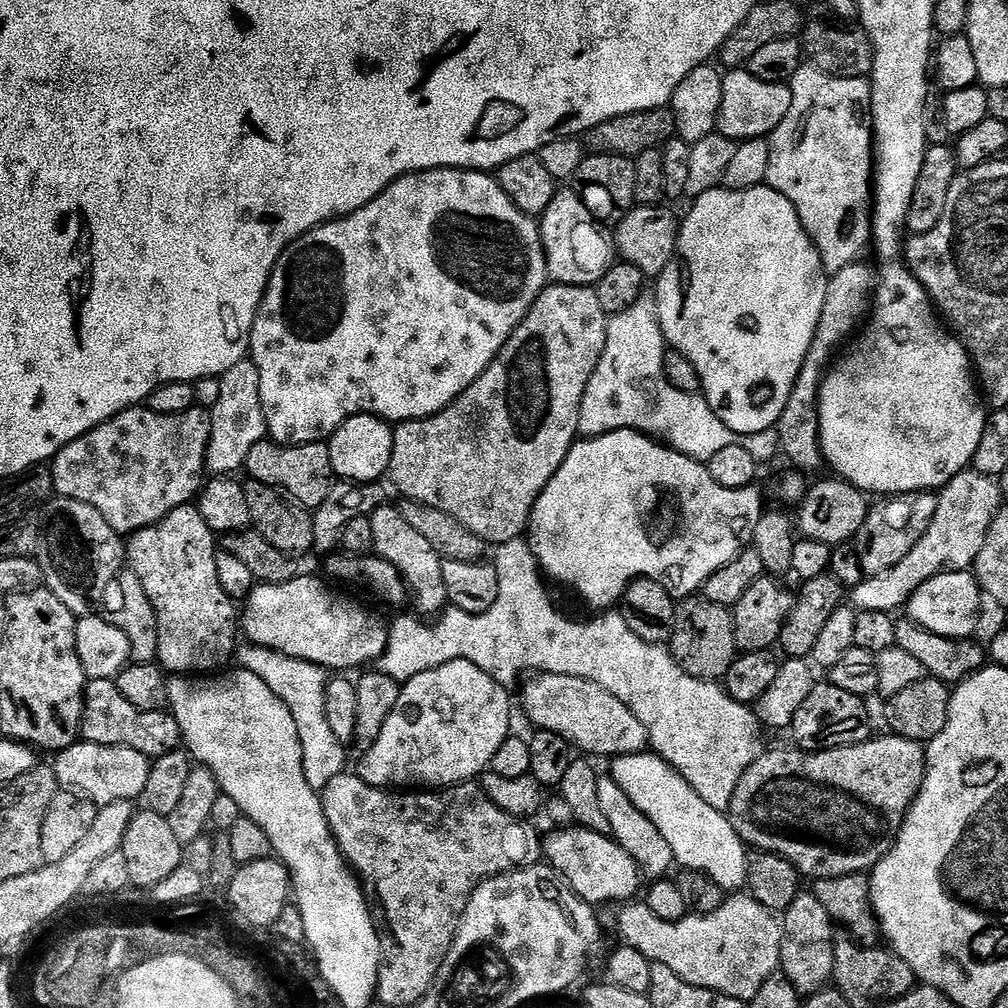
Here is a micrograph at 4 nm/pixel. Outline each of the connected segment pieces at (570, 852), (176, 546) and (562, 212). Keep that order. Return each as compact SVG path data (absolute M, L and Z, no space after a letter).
M564 826L552 830L543 841L543 846L547 863L587 904L601 906L611 900L628 902L640 888L640 867L634 858L630 858L630 854L626 854L626 850L622 850L622 846L616 844L611 835L591 832L589 828L579 826Z
M184 504L180 508L170 510L166 518L157 524L146 526L142 530L131 533L126 544L126 564L142 581L146 589L146 598L150 598L150 606L154 606L154 614L158 618L158 654L156 659L165 673L177 676L193 674L216 674L228 659L238 652L238 604L222 590L222 582L218 582L217 533L206 526L206 518L202 518L199 507Z
M558 190L554 194L554 202L550 202L543 216L539 217L538 227L548 278L553 284L593 287L617 259L613 233L609 229L607 232L604 229L607 227L601 226L596 217L590 214L590 210L586 210L586 202L582 202L579 191Z

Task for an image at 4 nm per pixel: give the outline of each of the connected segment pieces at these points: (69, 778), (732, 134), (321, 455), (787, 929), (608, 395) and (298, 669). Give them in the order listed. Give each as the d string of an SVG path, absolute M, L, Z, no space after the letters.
M77 742L55 753L54 760L57 785L63 791L85 796L97 806L123 800L139 801L146 790L146 778L150 778L149 757L126 746Z
M732 70L722 82L722 106L718 109L716 131L737 142L771 137L772 131L790 114L792 89L788 84L762 82L747 70Z
M266 438L258 442L254 450L250 450L246 472L251 479L262 482L292 503L309 510L315 510L319 504L326 502L326 494L330 494L334 483L334 473L330 466L330 450L324 442L278 444Z
M802 890L783 912L780 924L779 971L788 979L790 986L794 986L801 998L818 994L833 983L834 946L838 936L835 931L837 929L826 906L818 902L815 891Z
M644 291L630 310L608 317L606 350L586 386L578 433L587 438L629 428L667 444L691 460L707 462L730 443L729 430L722 418L710 410L703 395L682 394L682 390L674 390L674 386L666 382L660 344L660 318L656 314L656 297L651 291Z
M244 646L239 649L239 667L243 671L254 674L286 702L286 710L294 714L294 722L298 726L298 738L302 742L302 770L306 774L306 782L317 790L323 790L333 778L338 778L349 767L346 746L338 742L338 738L330 731L330 721L326 718L326 686L330 679L329 669L311 664L298 658L290 658L281 652L269 648Z

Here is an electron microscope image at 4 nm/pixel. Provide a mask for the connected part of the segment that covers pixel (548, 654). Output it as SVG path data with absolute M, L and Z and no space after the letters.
M512 539L510 542L499 544L494 552L494 563L498 570L498 602L494 602L490 610L477 616L445 610L439 613L435 621L437 624L433 628L423 628L415 615L400 616L396 621L391 621L388 645L378 661L379 671L403 682L426 670L446 666L446 662L465 660L474 662L478 670L490 674L505 686L512 686L516 679L519 681L525 674L541 672L566 674L570 678L594 682L595 685L609 691L614 698L618 698L623 705L629 706L638 722L646 726L651 751L663 758L671 768L678 770L678 774L682 774L682 778L686 778L686 782L694 786L694 790L702 797L702 802L714 806L714 810L727 813L734 798L734 790L738 790L738 782L742 782L742 774L746 774L749 766L765 751L766 745L760 741L761 725L755 719L747 720L740 713L743 711L739 707L725 702L726 693L719 683L699 680L686 674L667 647L644 642L642 638L638 638L634 630L626 626L626 618L619 611L605 611L589 624L567 620L552 605L552 600L544 589L545 581L527 539Z

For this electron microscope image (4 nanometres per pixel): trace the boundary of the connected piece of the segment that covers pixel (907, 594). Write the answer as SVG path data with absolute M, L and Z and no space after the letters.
M971 470L959 472L936 496L938 510L934 510L934 522L922 539L886 574L864 579L858 587L851 589L850 604L856 612L887 612L896 614L903 609L908 599L930 578L943 572L966 572L975 565L978 554L986 542L990 522L994 522L996 511L1002 506L1000 485L991 476L983 476Z

